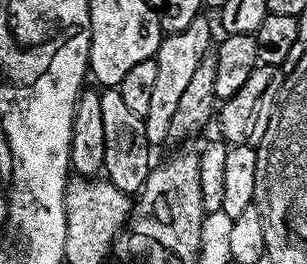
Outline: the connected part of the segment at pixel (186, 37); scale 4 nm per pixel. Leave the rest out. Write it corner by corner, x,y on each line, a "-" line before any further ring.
205,16
191,20
191,24
183,28
183,32
165,34
162,37
156,56
159,73
155,79
155,88
151,92
151,104
144,119
150,147
157,148
161,141
164,143
168,139
171,116
175,112
175,107
179,105
179,100
183,96
183,91
187,89
195,68
199,68
199,60
203,60
209,49
209,22

